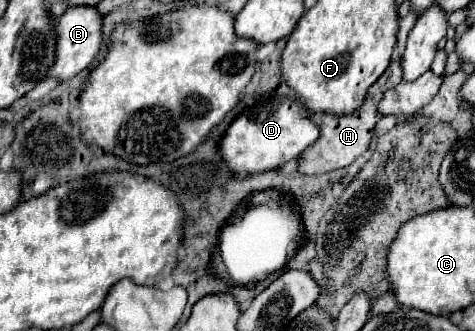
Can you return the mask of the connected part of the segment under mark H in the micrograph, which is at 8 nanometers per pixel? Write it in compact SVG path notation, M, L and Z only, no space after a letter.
M393 60L389 64L389 68L383 72L383 76L369 88L369 94L365 98L365 104L351 116L331 116L331 114L311 114L309 118L319 126L321 134L317 138L317 142L313 142L313 146L305 148L301 152L301 158L299 158L299 166L297 170L301 174L325 174L325 172L331 172L331 170L337 170L337 168L345 168L349 166L355 158L359 158L361 154L367 152L369 144L371 144L371 138L373 138L373 128L375 124L381 120L381 114L377 112L377 104L379 100L383 98L383 94L397 86L401 82L401 62L399 60Z

